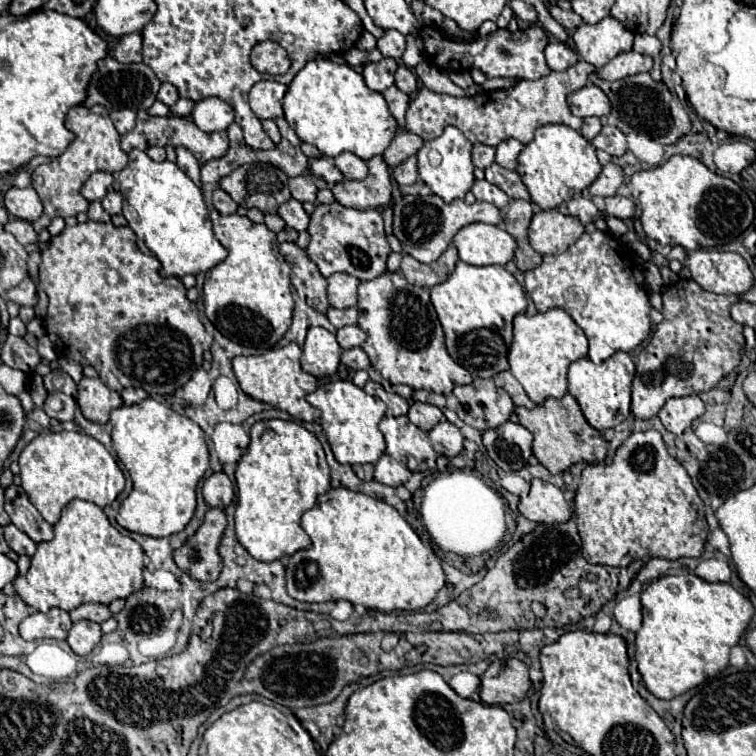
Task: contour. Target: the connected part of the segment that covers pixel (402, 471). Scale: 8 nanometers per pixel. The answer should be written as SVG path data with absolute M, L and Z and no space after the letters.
M384 454L378 462L376 462L376 470L374 470L374 480L378 480L380 484L386 486L402 486L408 482L408 478L412 476L412 472L398 460L390 458L388 454Z

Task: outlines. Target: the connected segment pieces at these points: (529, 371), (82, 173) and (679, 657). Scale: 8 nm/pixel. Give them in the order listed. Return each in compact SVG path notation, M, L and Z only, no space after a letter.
M560 308L538 312L536 316L518 314L514 318L514 340L510 346L508 362L510 372L522 384L528 398L534 404L542 404L546 398L562 398L566 394L566 372L574 360L586 358L588 340L574 324L572 316Z
M74 106L68 110L66 120L64 120L66 128L70 132L74 132L74 140L70 142L70 146L64 150L62 156L52 158L52 162L38 166L30 176L32 176L32 188L36 190L36 194L40 196L42 204L44 204L44 214L54 218L54 216L76 216L80 212L86 212L90 202L80 194L82 184L90 178L90 174L102 170L102 172L120 172L126 164L128 164L128 154L122 152L120 148L120 134L116 132L108 110L102 106Z
M676 574L662 576L654 580L644 592L640 592L642 602L642 628L635 633L635 654L638 672L646 688L662 700L676 698L706 680L715 677L728 666L730 648L736 646L754 616L752 602L740 594L732 584L726 582L706 582L696 574Z

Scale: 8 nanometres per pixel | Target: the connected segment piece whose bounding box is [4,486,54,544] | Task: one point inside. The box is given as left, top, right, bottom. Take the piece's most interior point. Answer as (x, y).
(23, 515)

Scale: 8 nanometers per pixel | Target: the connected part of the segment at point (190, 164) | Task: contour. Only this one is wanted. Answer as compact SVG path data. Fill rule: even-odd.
M176 146L176 164L192 178L192 182L196 186L202 186L202 182L200 182L200 164L188 148Z

